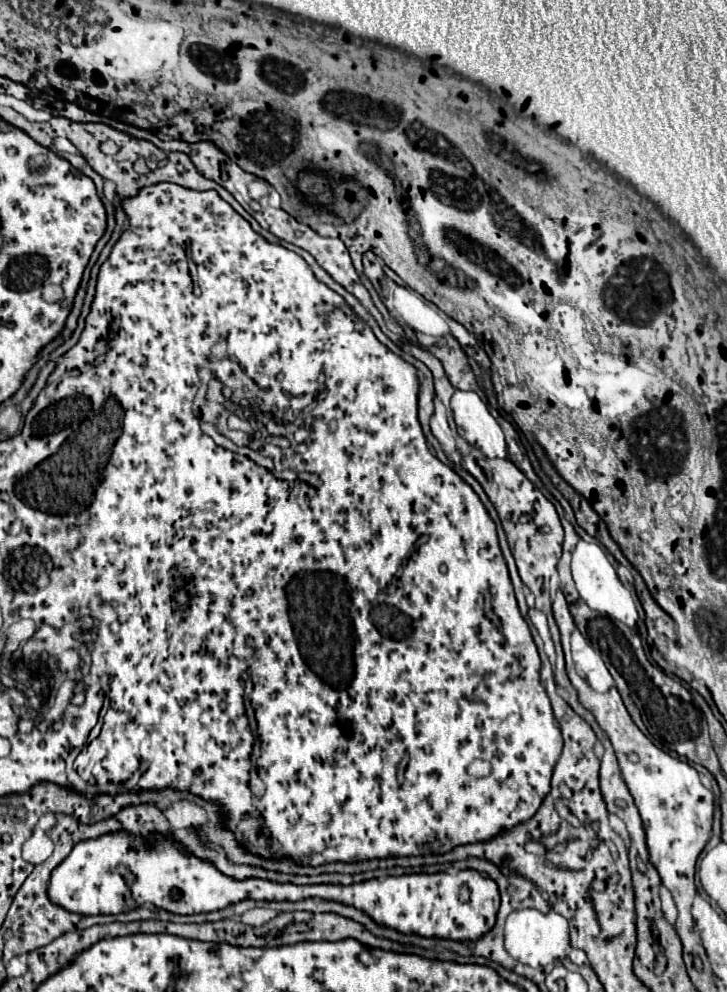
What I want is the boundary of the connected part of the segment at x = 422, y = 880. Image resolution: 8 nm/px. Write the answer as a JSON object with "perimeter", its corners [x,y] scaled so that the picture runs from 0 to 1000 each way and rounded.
{"perimeter":[[[637,876],[629,882],[618,880],[565,880],[565,882],[549,882],[549,884],[532,884],[532,886],[505,886],[486,892],[428,892],[428,898],[436,894],[439,906],[455,906],[469,908],[477,912],[486,912],[505,922],[510,922],[519,930],[532,932],[538,936],[546,936],[552,941],[574,941],[582,945],[609,945],[609,947],[631,947],[631,949],[653,949],[662,943],[667,943],[678,932],[686,918],[686,898],[684,890],[678,886],[662,882],[651,876]]]}

